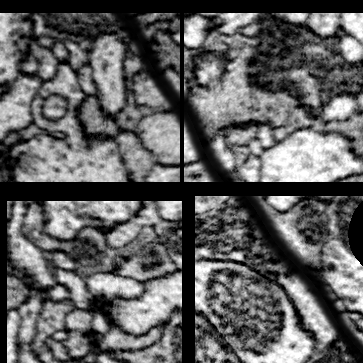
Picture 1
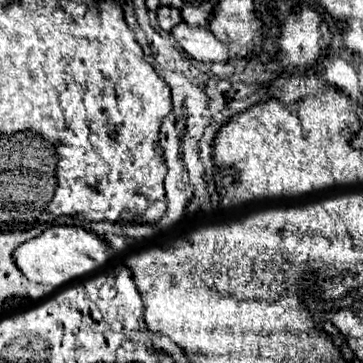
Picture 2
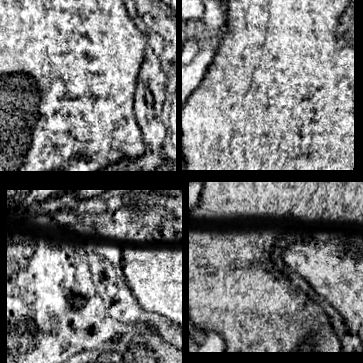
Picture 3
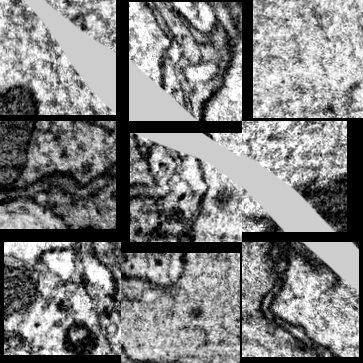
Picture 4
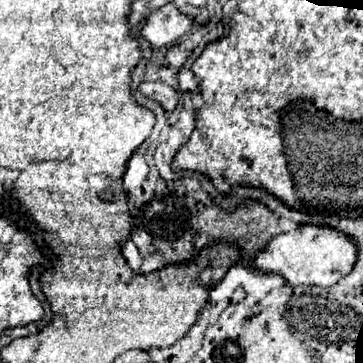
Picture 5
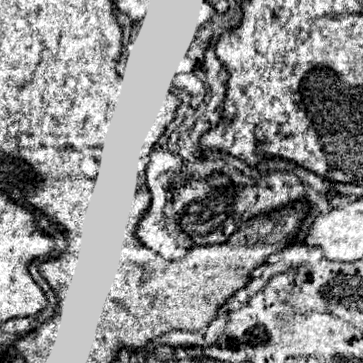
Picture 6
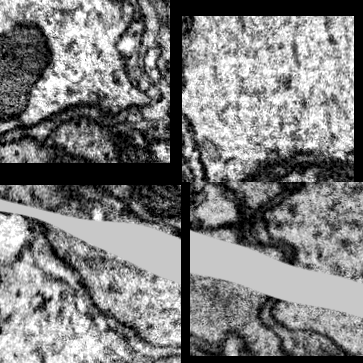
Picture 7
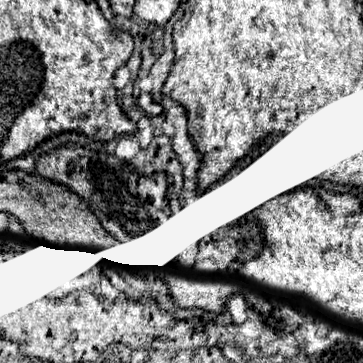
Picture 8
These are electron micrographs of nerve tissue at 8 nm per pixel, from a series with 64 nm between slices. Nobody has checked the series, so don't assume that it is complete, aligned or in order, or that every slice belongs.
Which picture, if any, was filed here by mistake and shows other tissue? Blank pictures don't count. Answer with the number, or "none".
1

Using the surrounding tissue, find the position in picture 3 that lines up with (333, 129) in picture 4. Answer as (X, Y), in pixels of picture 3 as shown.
(317, 144)

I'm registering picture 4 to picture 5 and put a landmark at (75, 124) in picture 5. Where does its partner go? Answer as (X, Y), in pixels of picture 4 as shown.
(278, 102)

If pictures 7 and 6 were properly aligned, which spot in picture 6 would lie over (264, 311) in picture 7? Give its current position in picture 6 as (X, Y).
(57, 298)

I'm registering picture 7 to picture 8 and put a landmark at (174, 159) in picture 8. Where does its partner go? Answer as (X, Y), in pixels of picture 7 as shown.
(186, 158)

